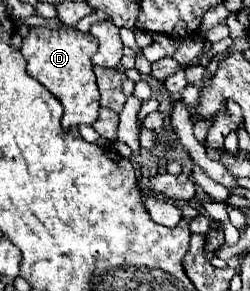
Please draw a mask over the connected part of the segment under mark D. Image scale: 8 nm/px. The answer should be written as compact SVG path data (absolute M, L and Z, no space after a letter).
M72 26L64 30L48 30L48 28L34 28L22 40L22 56L26 58L28 74L34 76L46 90L50 90L64 106L62 128L78 128L82 124L94 124L98 116L98 102L100 92L96 88L96 76L92 70L92 54L98 50L98 42L90 34L80 34Z

